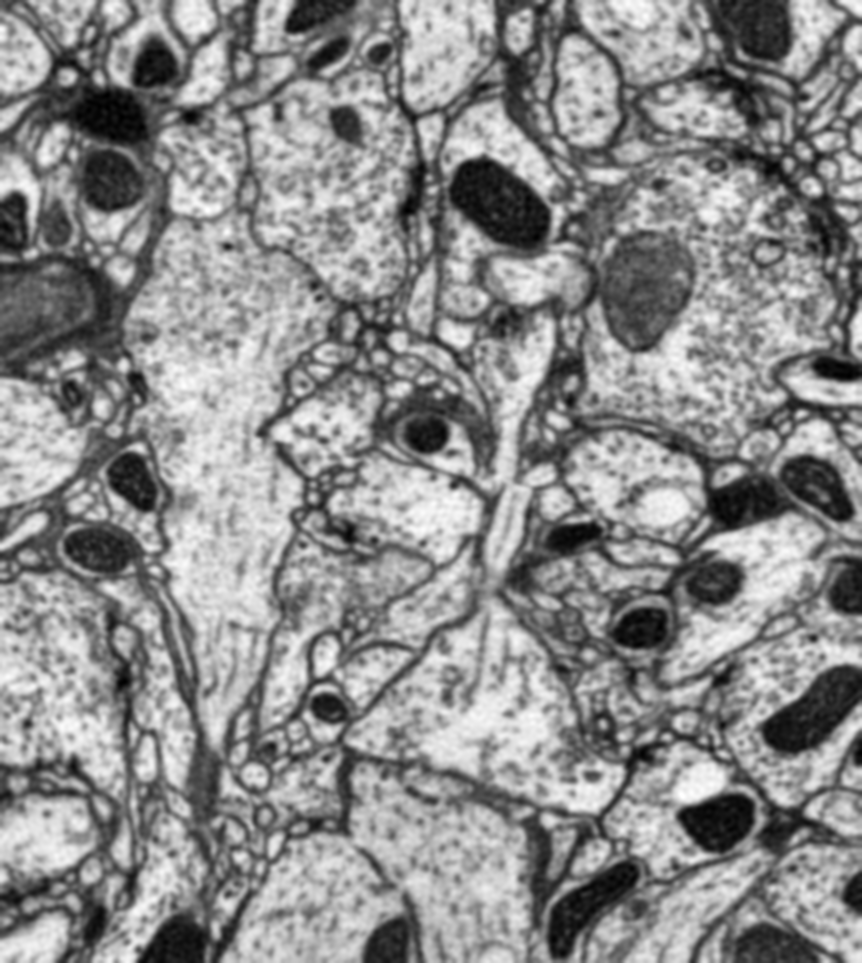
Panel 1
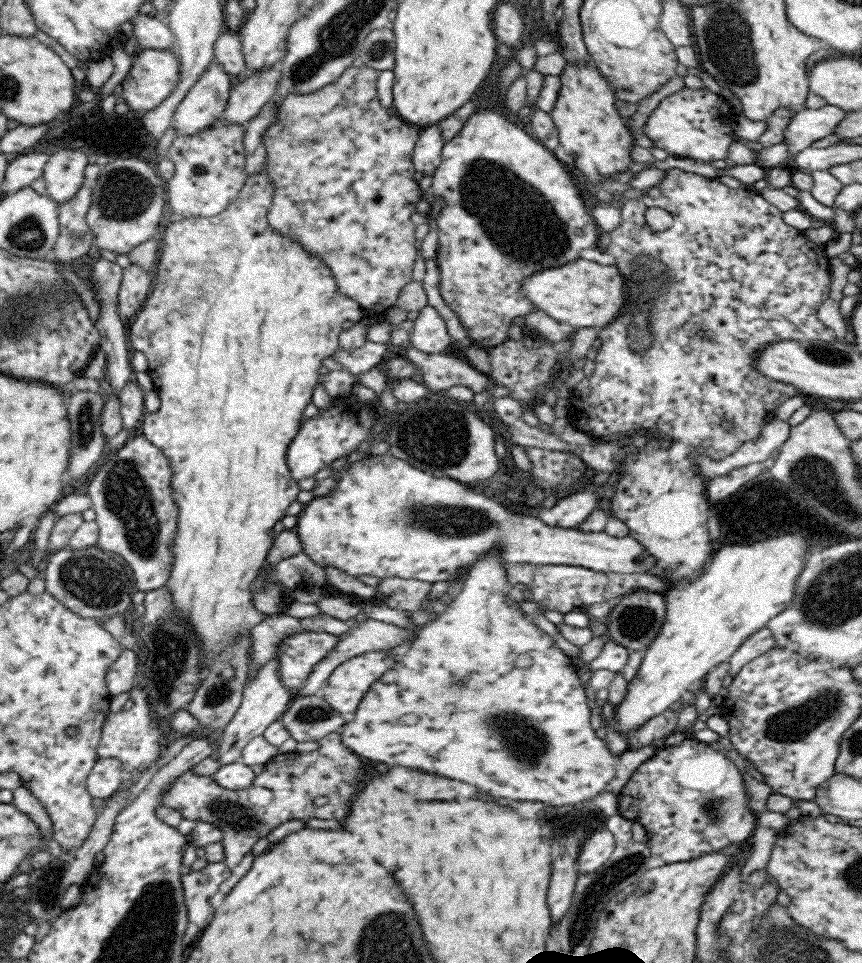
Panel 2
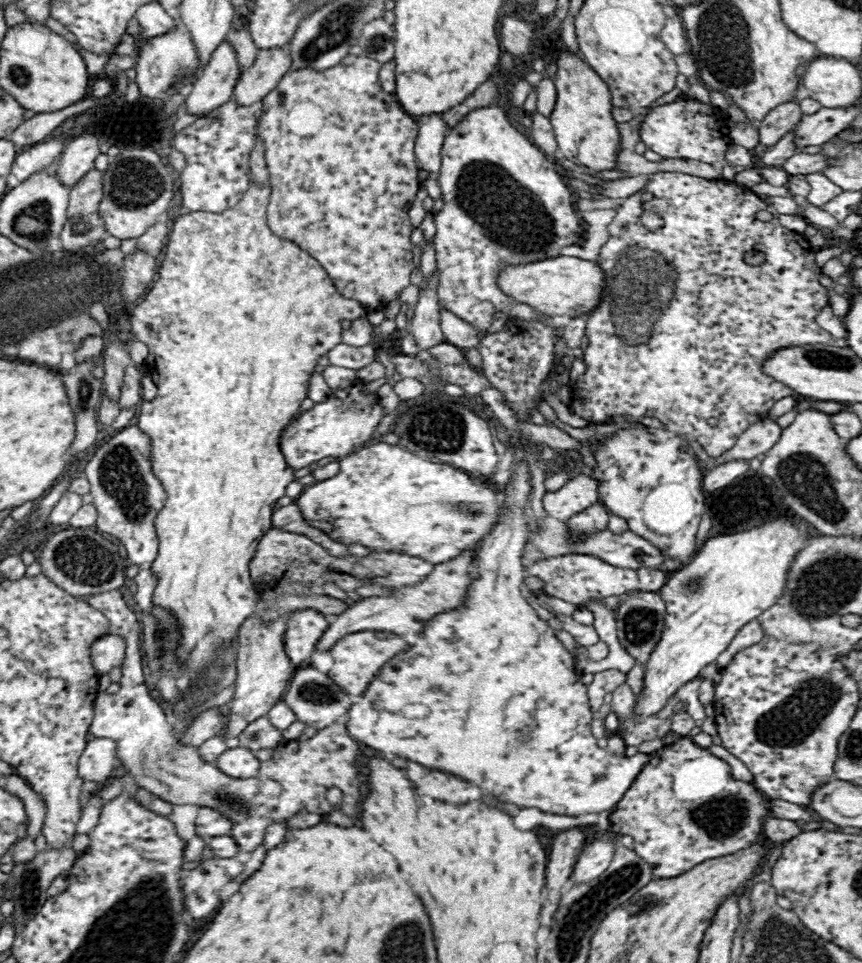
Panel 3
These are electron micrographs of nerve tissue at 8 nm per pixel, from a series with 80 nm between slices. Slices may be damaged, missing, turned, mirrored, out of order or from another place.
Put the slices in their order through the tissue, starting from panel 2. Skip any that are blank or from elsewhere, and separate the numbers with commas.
2, 3, 1

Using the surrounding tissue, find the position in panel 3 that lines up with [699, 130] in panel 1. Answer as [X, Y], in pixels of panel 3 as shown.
[678, 149]

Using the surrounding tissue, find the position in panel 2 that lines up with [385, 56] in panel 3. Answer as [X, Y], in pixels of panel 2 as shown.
[385, 63]

